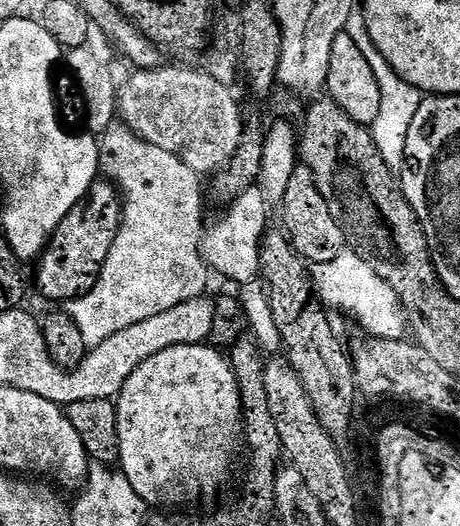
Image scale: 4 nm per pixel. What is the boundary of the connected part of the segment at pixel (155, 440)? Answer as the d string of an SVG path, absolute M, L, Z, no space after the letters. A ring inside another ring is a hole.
M201 343L173 345L173 349L164 349L162 353L157 353L157 357L149 357L149 361L145 361L145 365L141 365L141 369L137 369L137 373L133 373L129 381L125 381L125 389L121 389L115 403L115 412L119 438L118 466L129 485L133 485L133 493L137 493L137 497L141 497L148 508L155 507L151 509L183 509L186 503L201 498L206 491L211 491L218 483L225 482L235 458L239 455L239 447L241 451L241 444L245 439L245 408L235 368L231 366L228 356L222 350Z

